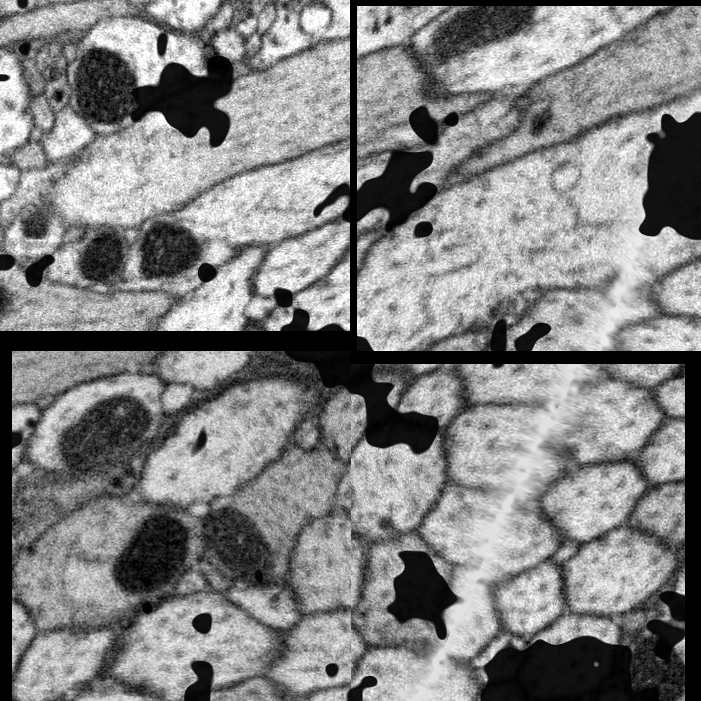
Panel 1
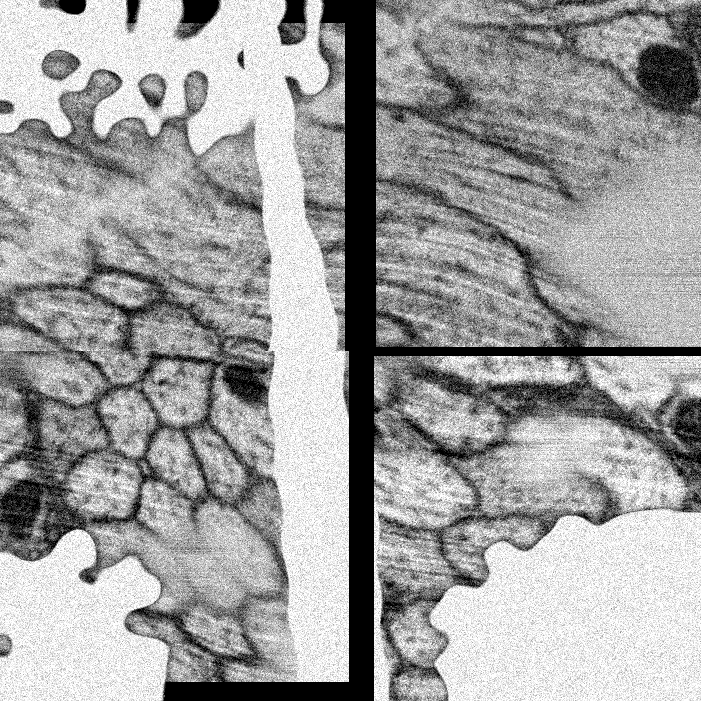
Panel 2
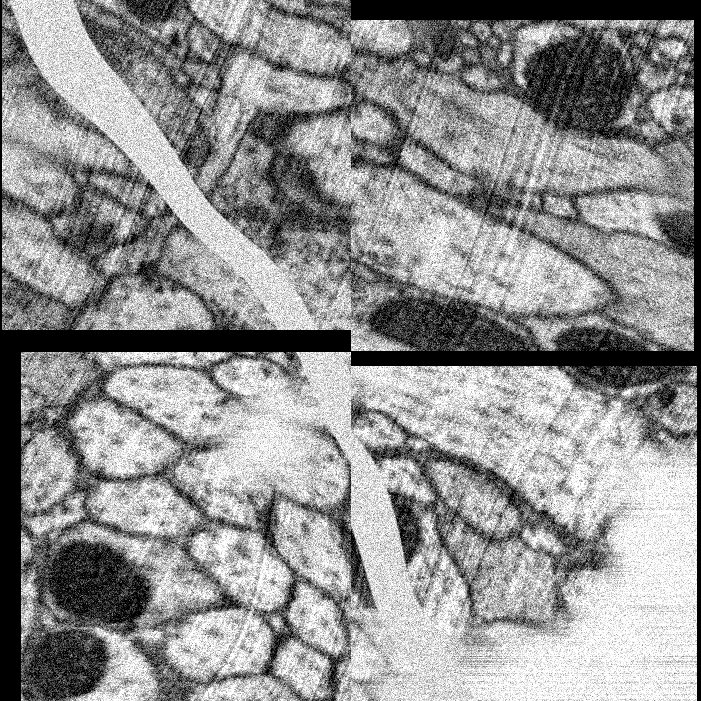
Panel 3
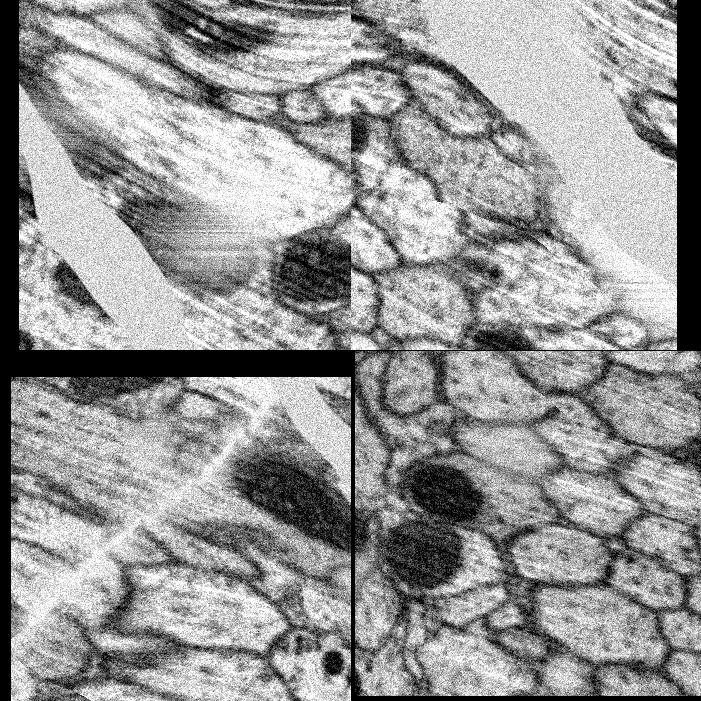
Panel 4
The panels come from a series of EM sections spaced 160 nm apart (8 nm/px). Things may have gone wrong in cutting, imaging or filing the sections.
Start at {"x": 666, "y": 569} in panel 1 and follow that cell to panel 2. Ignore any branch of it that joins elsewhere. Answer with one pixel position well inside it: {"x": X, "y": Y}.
{"x": 102, "y": 486}

